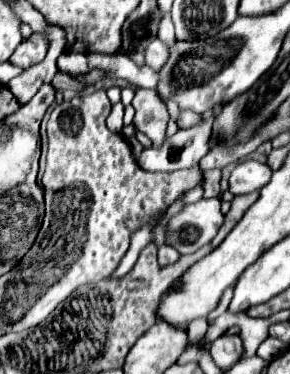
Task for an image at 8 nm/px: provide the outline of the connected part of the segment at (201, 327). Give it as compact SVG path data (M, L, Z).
M204 317L192 320L187 328L188 343L199 344L204 339L207 329L208 323Z

